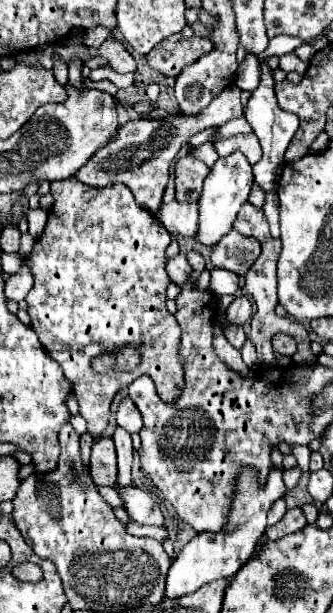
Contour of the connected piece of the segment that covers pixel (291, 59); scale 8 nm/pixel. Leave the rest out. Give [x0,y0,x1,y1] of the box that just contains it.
[280,52,308,74]

